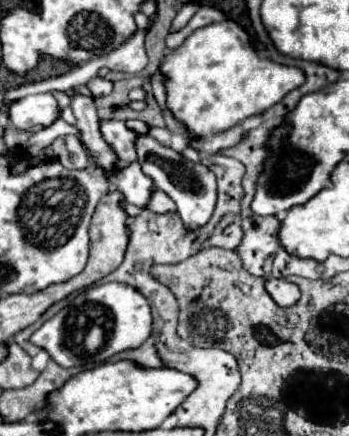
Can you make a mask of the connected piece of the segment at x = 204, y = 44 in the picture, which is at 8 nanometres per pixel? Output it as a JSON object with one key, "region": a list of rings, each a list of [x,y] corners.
{"region":[[[233,19],[197,29],[181,47],[163,59],[161,71],[167,73],[167,107],[197,137],[223,133],[243,119],[267,111],[287,91],[303,85],[303,71],[299,67],[261,59],[247,31]]]}

